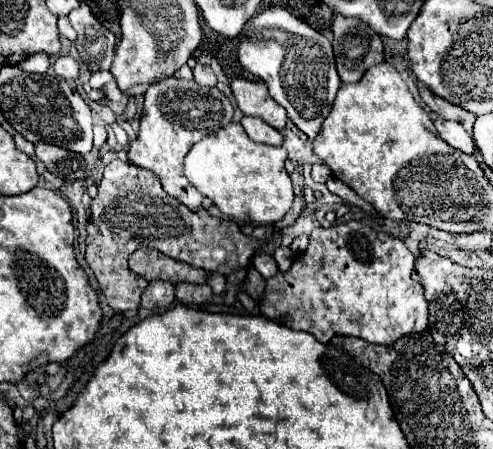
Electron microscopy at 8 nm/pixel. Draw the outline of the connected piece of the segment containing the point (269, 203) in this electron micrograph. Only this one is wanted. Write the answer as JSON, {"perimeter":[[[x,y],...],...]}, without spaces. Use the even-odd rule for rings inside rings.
{"perimeter":[[[232,122],[194,144],[184,158],[184,174],[222,210],[222,214],[254,226],[276,224],[294,204],[292,180],[284,168],[286,158],[288,154],[284,148],[252,142],[244,128]]]}

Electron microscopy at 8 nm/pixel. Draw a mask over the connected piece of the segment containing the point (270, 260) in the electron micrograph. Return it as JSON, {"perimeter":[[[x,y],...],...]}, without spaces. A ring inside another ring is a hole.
{"perimeter":[[[262,252],[262,254],[256,254],[252,262],[254,262],[254,268],[256,268],[266,280],[278,274],[278,264],[276,264],[274,256],[270,256],[270,254],[264,254],[264,252]]]}

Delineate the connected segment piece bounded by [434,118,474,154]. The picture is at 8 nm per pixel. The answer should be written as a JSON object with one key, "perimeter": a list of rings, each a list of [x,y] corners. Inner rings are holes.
{"perimeter":[[[436,118],[434,126],[438,130],[438,136],[444,142],[448,142],[452,148],[456,148],[456,150],[460,150],[464,154],[474,154],[474,142],[472,142],[472,138],[466,134],[466,130],[460,124]]]}

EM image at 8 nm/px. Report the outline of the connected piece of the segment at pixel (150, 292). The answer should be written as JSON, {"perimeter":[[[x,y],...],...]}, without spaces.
{"perimeter":[[[150,282],[148,288],[142,294],[142,306],[146,310],[160,310],[160,308],[170,308],[176,304],[176,294],[174,294],[174,284],[170,282]]]}

